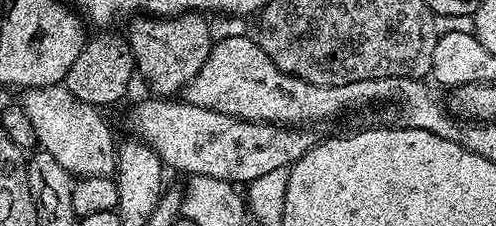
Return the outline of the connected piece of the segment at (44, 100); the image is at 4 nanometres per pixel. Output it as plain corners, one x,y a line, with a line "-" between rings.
63,83
26,90
22,97
25,115
32,120
33,131
37,131
38,148
53,155
65,171
76,178
109,177
116,172
117,140
98,108
75,98

